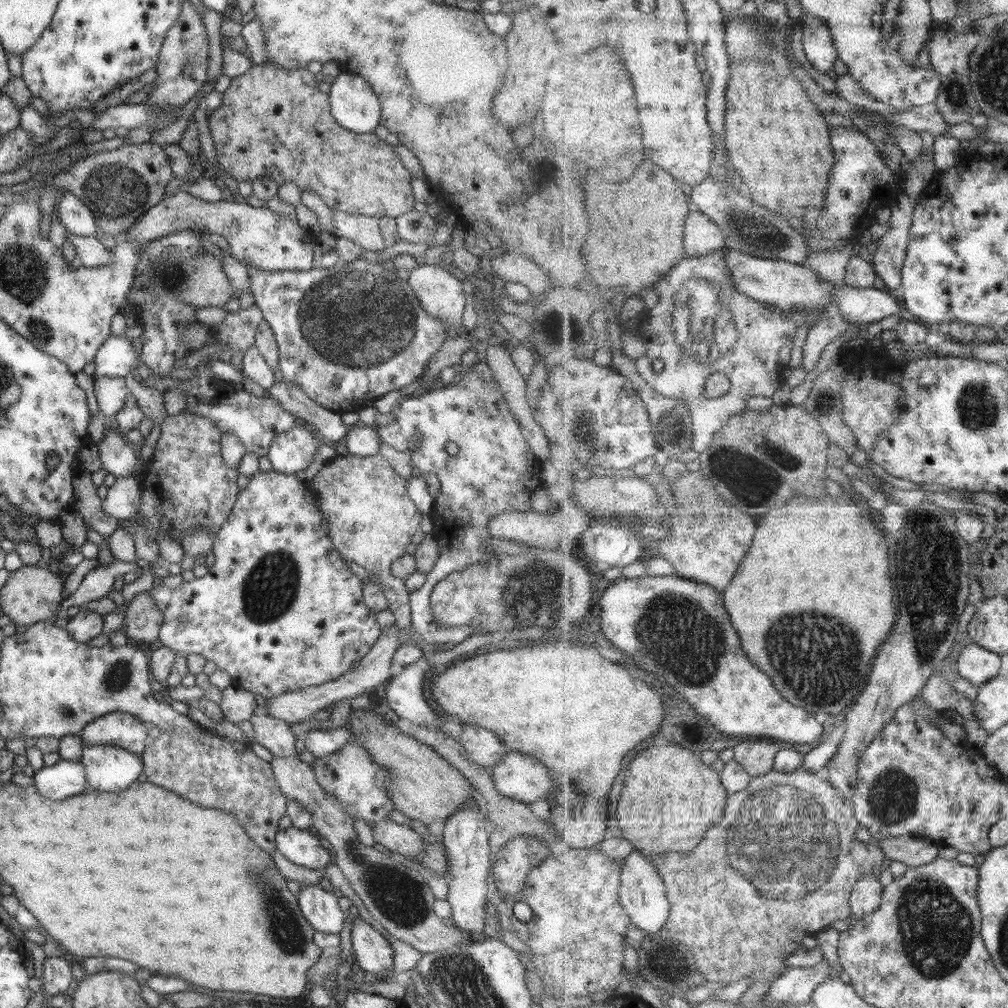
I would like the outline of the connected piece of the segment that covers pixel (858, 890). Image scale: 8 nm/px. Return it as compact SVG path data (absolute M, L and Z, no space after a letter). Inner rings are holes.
M871 874L859 880L855 884L850 898L851 915L860 920L878 910L882 903L885 885L886 883L883 880L876 880Z

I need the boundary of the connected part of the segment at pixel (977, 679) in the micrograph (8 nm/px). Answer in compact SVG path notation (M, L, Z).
M970 641L962 647L957 663L962 678L974 686L982 687L999 674L1001 655Z

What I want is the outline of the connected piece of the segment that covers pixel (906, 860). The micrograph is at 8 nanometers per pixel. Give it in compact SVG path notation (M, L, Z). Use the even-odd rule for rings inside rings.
M911 835L890 836L877 842L888 861L897 860L908 867L933 862L939 856L939 848L931 839L919 839Z

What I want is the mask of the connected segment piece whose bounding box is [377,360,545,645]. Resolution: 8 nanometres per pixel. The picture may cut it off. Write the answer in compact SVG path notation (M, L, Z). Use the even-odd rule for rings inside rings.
M486 360L479 361L471 366L464 373L464 377L456 383L452 382L443 388L418 394L418 397L410 396L393 411L393 416L395 419L388 425L377 426L379 440L399 452L409 452L416 474L421 476L434 474L441 486L439 495L433 502L432 511L429 513L433 524L431 535L439 545L439 556L433 568L426 573L423 586L409 593L410 627L423 642L429 644L451 642L451 644L456 645L474 634L474 628L467 626L449 630L446 627L437 627L430 609L432 588L451 572L461 572L472 564L484 564L484 562L494 560L497 557L488 548L485 548L485 541L490 537L489 519L501 513L515 510L523 513L540 505L542 503L541 488L545 469L528 449L527 441L523 438L522 428L518 420L515 420L515 417L510 413L510 408L503 398L498 382L493 378ZM413 434L419 434L421 441L419 441L416 449L408 450L407 443ZM447 442L455 442L457 448L459 448L459 454L453 455L451 462L449 462L451 466L447 466L447 452L441 452Z

